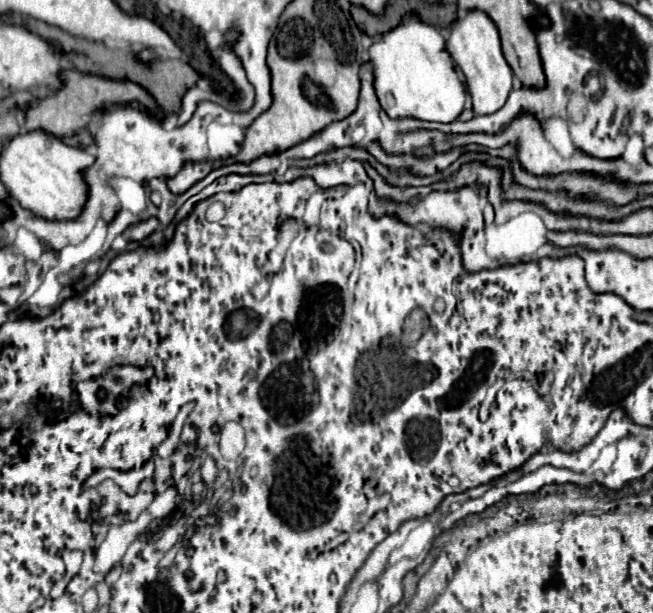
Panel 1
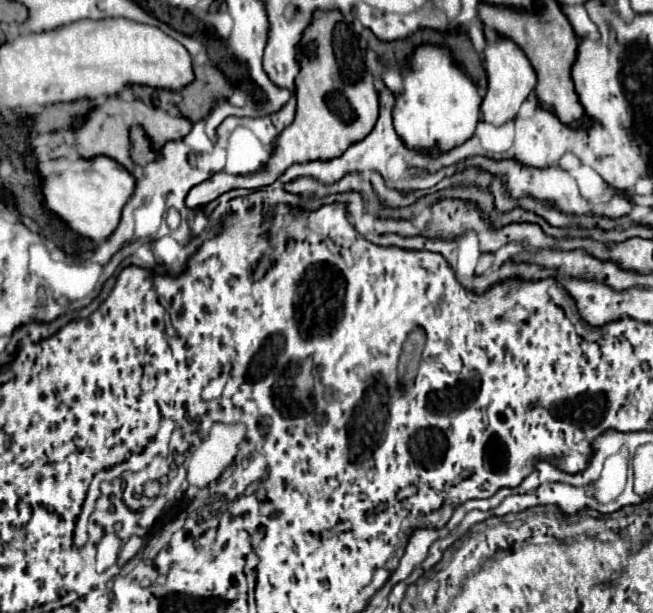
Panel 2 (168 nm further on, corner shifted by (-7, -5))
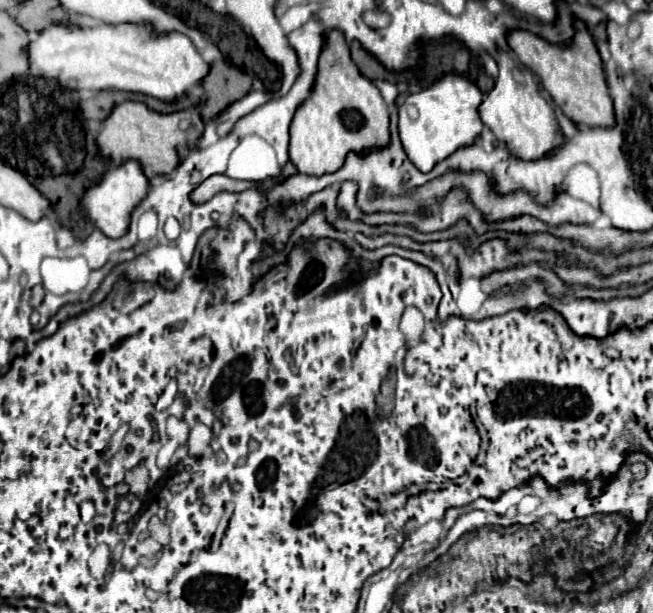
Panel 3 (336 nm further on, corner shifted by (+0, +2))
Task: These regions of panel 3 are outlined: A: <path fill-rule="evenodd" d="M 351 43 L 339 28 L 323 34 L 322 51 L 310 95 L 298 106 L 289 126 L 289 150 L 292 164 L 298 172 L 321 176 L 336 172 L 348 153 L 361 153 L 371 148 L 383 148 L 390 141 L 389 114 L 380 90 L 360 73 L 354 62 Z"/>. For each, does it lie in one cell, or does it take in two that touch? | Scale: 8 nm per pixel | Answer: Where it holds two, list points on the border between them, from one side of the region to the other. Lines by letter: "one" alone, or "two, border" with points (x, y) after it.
A: one

